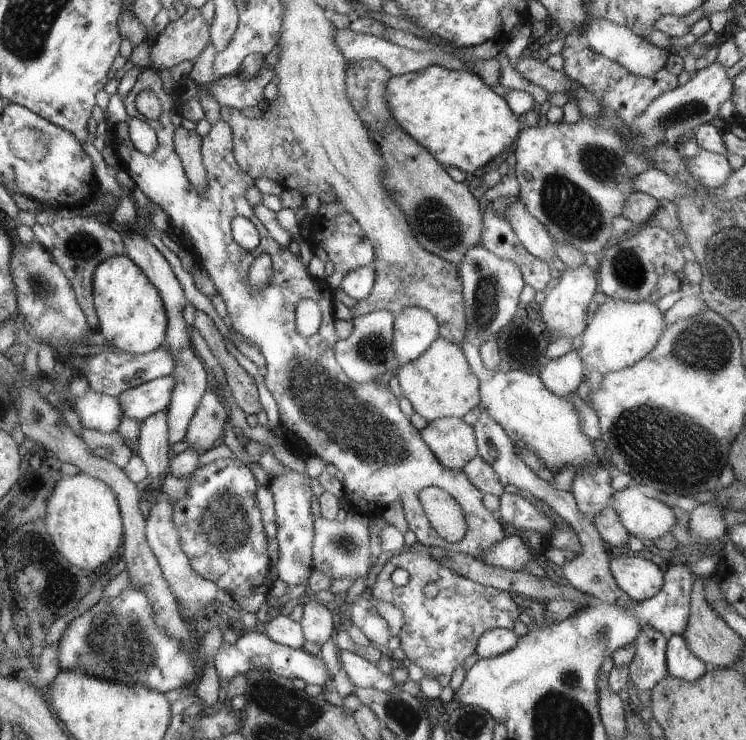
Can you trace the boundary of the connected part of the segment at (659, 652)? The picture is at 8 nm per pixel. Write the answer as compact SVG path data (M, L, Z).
M646 628L634 642L633 660L627 665L631 686L641 690L651 690L667 676L668 637Z

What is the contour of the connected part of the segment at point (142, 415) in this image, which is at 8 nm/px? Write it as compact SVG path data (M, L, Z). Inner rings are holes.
M169 375L122 392L118 398L126 418L143 422L149 415L166 410L170 405L176 384L177 381Z

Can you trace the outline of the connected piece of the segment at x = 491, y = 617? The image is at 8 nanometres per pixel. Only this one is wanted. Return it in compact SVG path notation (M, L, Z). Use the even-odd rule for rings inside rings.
M412 548L396 552L392 558L384 564L382 572L378 574L376 583L371 587L373 596L379 601L392 603L402 611L401 627L397 631L400 636L400 647L406 654L410 663L415 663L424 671L424 675L436 680L442 688L448 687L452 672L462 665L466 656L470 656L477 650L479 640L493 629L513 630L518 622L518 606L512 600L507 591L477 584L467 577L459 576L451 569L440 565L430 556L428 549ZM395 569L406 570L410 575L410 582L406 586L398 587L391 581L391 575Z

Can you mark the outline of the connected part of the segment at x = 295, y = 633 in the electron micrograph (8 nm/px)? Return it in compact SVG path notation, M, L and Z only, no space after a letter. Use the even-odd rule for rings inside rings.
M274 613L268 623L259 627L270 640L286 647L302 649L305 642L299 622L288 618L287 613Z

